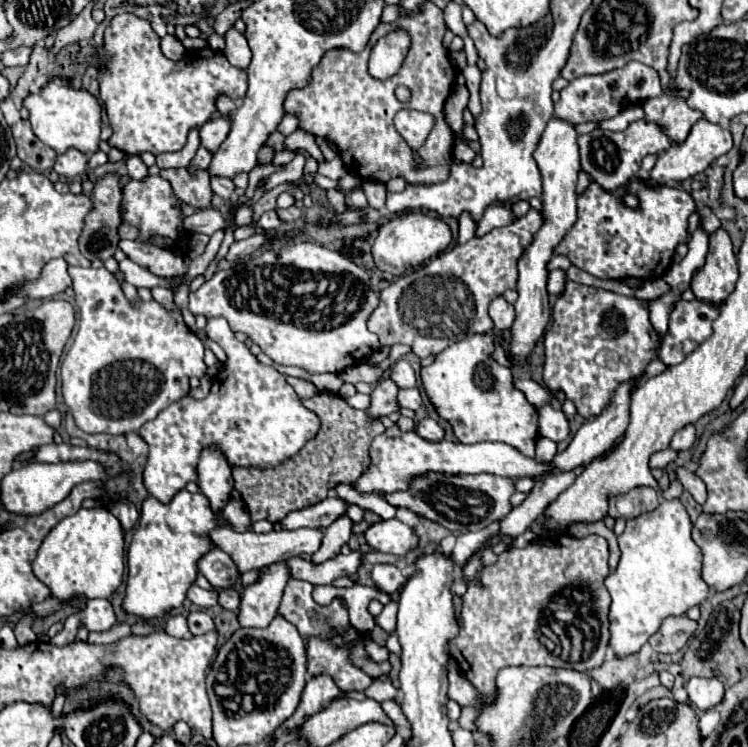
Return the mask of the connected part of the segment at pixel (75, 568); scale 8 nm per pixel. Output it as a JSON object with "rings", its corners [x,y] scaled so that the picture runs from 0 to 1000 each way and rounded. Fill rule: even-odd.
{"rings":[[[142,679],[107,681],[67,711],[43,759],[45,770],[78,802],[94,802],[94,797],[115,797],[118,802],[147,799],[166,770],[166,708]]]}

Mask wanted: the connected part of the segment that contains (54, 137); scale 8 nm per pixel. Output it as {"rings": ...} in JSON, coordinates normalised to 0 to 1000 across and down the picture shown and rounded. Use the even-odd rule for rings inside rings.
{"rings":[[[70,106],[53,124],[32,133],[32,143],[40,149],[40,165],[51,186],[70,197],[75,205],[88,205],[91,199],[104,199],[115,207],[131,202],[134,191],[134,141],[112,119],[99,122],[94,111],[83,106]]]}

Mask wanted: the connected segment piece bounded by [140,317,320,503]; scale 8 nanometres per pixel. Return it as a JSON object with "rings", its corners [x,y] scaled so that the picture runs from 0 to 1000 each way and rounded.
{"rings":[[[278,427],[275,446],[305,475],[297,497],[283,510],[281,529],[270,537],[246,531],[187,572],[187,582],[201,601],[193,625],[193,652],[198,663],[209,665],[214,673],[227,673],[249,647],[262,644],[265,609],[275,593],[297,593],[307,622],[366,625],[388,609],[396,609],[428,572],[425,556],[404,545],[380,502],[364,489],[348,486],[334,467],[313,451],[302,427]]]}

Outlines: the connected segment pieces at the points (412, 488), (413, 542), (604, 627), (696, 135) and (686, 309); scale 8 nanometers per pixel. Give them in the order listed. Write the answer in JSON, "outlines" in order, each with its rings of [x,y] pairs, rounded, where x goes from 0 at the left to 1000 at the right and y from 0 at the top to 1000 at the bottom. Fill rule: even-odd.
{"outlines":[[[[570,633],[561,639],[553,639],[545,647],[543,657],[529,660],[513,660],[511,668],[516,668],[524,679],[545,681],[556,689],[564,689],[575,697],[588,700],[591,705],[602,711],[639,711],[639,705],[650,705],[650,700],[658,700],[660,695],[671,695],[676,684],[682,684],[682,663],[690,657],[687,641],[642,633],[642,636],[596,636],[596,633]]],[[[532,695],[508,697],[497,703],[487,719],[503,738],[511,738],[511,740],[543,743],[545,738],[559,732],[556,711]]],[[[749,716],[741,722],[714,724],[701,735],[679,735],[666,743],[660,756],[644,762],[639,778],[626,783],[626,791],[618,797],[618,818],[612,829],[612,850],[602,855],[602,877],[615,890],[623,909],[636,920],[642,930],[639,946],[618,949],[618,976],[636,979],[636,963],[644,949],[655,944],[663,933],[663,904],[674,893],[693,890],[733,890],[733,893],[754,893],[773,898],[791,898],[805,890],[810,866],[816,858],[813,845],[813,818],[816,818],[816,797],[807,786],[807,775],[816,770],[813,762],[813,727],[802,716],[786,719],[765,719]]],[[[936,159],[925,170],[917,191],[912,191],[906,197],[896,197],[893,202],[880,207],[880,216],[877,216],[874,226],[869,229],[869,234],[861,245],[869,248],[869,250],[882,250],[882,248],[890,248],[893,242],[914,242],[920,237],[928,237],[930,232],[941,229],[955,213],[960,213],[963,207],[971,207],[976,199],[979,199],[976,175],[957,167],[957,165],[944,165],[944,159]]],[[[912,403],[896,422],[896,448],[890,448],[880,478],[888,489],[906,489],[941,454],[952,448],[952,430],[960,424],[960,411],[952,406]]]]}

